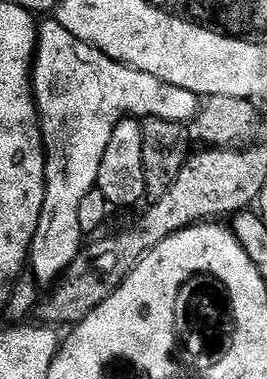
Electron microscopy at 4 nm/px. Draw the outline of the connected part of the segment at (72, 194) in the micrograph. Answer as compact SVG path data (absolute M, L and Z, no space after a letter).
M56 18L46 19L49 20L42 22L37 32L37 50L31 72L33 97L37 100L37 116L41 118L41 136L45 142L45 200L39 229L35 229L35 237L29 247L28 266L38 284L52 285L60 280L71 261L75 261L81 252L83 236L79 229L79 204L97 186L100 162L107 150L107 141L111 141L111 133L115 133L115 125L126 117L188 124L200 111L202 100L187 89L179 89L179 85L167 85L167 81L159 81L159 77L151 77L151 73L143 73L107 57L99 49L67 33Z

